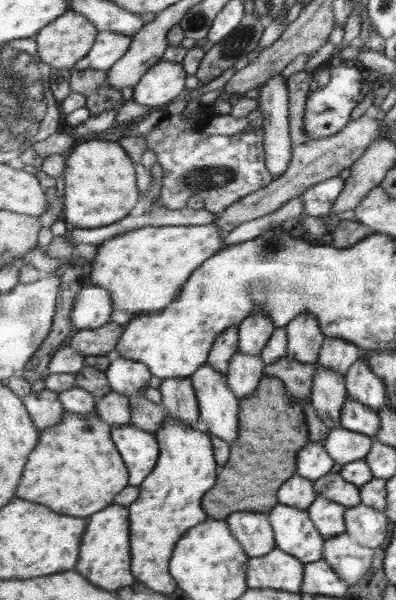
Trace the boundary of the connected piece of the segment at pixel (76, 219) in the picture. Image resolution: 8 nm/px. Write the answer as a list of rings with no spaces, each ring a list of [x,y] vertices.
[[[89,139],[77,144],[68,153],[64,169],[65,200],[63,205],[63,220],[67,231],[73,228],[91,229],[111,226],[127,217],[136,207],[139,199],[137,190],[137,175],[128,153],[117,142],[110,140]]]

